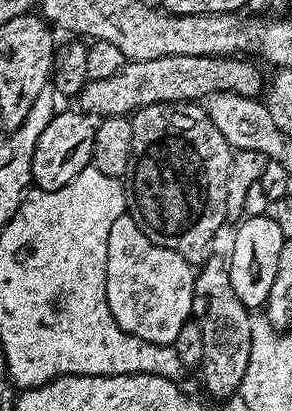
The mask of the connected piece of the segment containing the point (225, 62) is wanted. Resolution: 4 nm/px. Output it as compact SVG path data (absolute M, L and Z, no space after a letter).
M168 55L160 59L127 62L111 78L89 80L78 96L79 108L98 119L129 116L149 105L169 101L201 102L218 93L235 93L244 97L258 97L264 89L264 73L253 65L253 60L232 55L197 57L196 55Z

